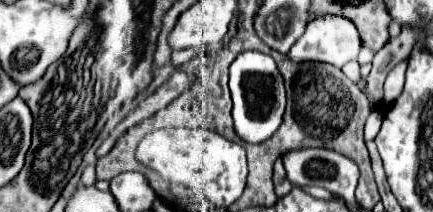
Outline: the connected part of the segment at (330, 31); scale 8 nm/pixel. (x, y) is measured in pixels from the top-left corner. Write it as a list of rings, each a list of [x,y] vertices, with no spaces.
[[[320,16],[318,20],[312,20],[306,26],[306,32],[290,48],[288,58],[296,64],[300,64],[300,62],[324,62],[324,64],[332,64],[332,66],[340,68],[342,64],[356,60],[360,48],[362,46],[358,42],[358,30],[354,28],[354,24],[350,24],[350,20],[346,20],[342,16]]]

